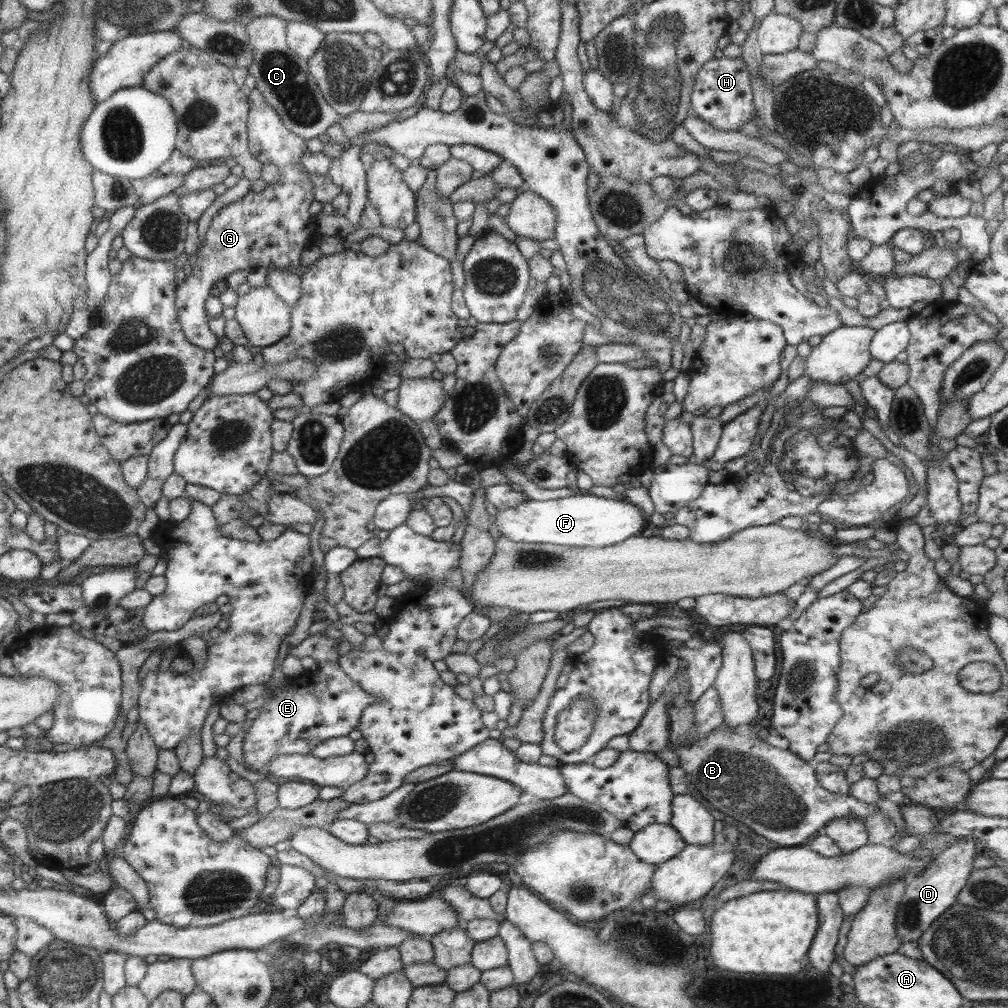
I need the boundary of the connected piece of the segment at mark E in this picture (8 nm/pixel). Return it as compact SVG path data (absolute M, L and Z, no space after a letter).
M322 631L305 637L291 648L291 653L297 657L311 656L317 668L286 678L275 687L262 683L268 698L253 712L251 725L243 738L243 761L251 767L247 770L261 773L265 764L279 754L310 754L317 744L348 736L359 724L362 710L367 704L373 704L374 698L341 670L337 644L337 640L326 637Z

